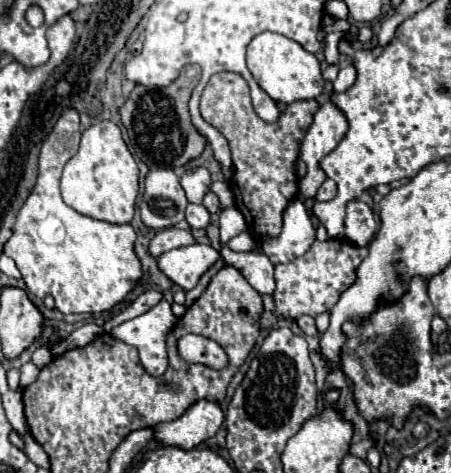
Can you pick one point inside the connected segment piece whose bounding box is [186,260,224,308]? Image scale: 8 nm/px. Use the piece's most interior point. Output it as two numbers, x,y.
201,286

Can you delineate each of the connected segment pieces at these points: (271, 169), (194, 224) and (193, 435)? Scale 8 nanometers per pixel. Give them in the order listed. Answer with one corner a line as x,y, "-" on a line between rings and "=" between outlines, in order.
234,72
214,74
200,98
202,118
220,130
232,150
234,176
230,180
230,188
234,192
236,208
244,214
248,230
256,242
264,236
280,234
282,212
294,198
298,198
296,158
316,110
316,100
292,102
278,122
268,124
254,112
246,80
=
188,204
186,222
190,228
206,228
210,224
210,214
202,204
=
200,400
192,404
178,420
154,426
154,438
162,446
192,450
212,438
224,422
222,408
216,402

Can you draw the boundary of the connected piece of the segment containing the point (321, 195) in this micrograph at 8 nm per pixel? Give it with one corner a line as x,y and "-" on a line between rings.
328,178
328,180
320,186
320,190
318,190
318,194
316,194
316,200
332,200
334,196
336,196
336,182

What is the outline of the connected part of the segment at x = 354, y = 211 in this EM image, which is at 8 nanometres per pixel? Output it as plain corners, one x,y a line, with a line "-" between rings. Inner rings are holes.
360,200
348,202
346,210
346,238
356,246
368,246
378,230
378,222
368,204

